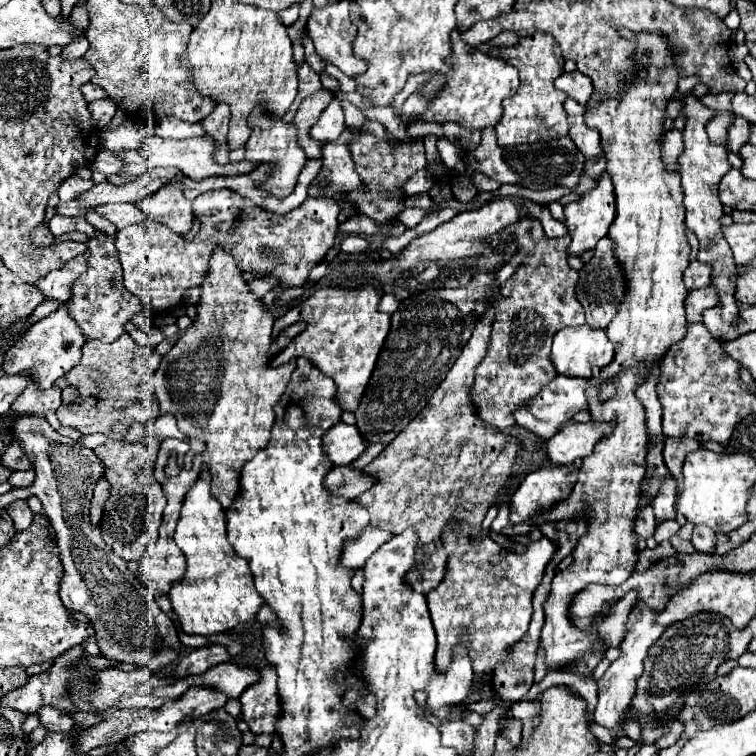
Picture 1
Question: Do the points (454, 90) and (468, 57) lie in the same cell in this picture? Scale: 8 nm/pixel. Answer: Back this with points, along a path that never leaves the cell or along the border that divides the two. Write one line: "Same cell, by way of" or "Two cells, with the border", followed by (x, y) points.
Same cell, by way of (459, 74)

